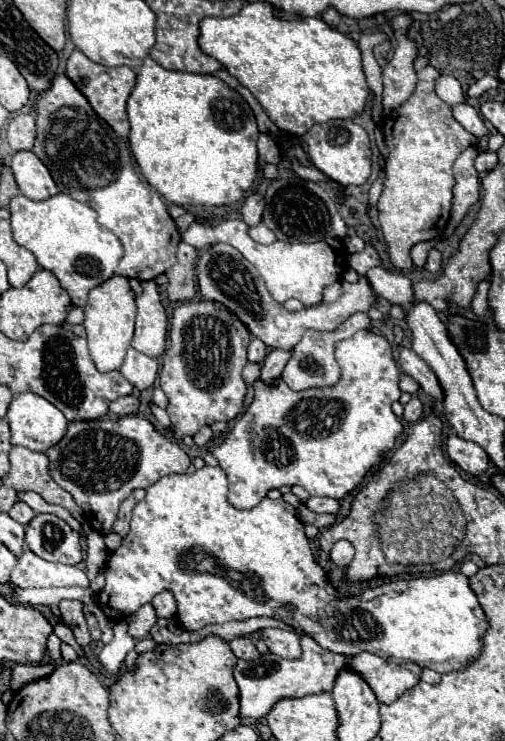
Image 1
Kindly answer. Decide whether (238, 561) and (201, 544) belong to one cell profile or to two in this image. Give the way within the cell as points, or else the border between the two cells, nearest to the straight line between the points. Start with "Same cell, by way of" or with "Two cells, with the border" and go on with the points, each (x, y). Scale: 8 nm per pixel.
Same cell, by way of (215, 550)

